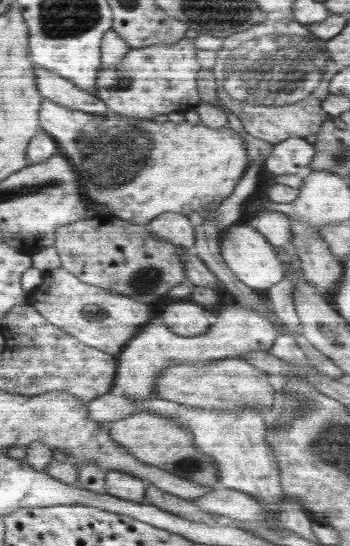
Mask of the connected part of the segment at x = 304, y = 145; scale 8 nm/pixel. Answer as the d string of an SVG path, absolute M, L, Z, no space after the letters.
M289 138L272 146L264 170L275 176L304 174L315 153L314 145L307 140Z

